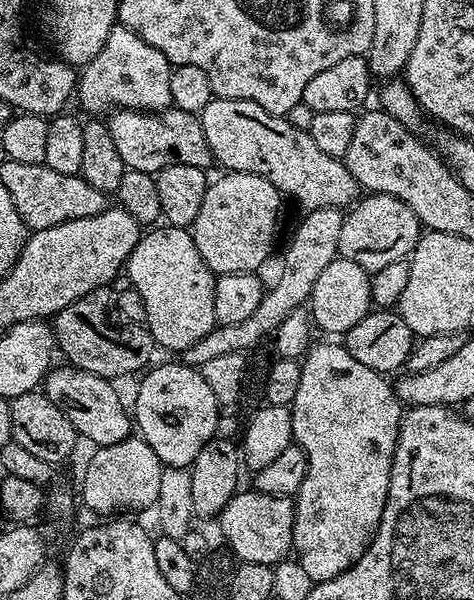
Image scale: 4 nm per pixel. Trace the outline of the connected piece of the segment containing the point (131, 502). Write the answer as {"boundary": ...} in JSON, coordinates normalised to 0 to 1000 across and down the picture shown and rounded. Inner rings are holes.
{"boundary":[[[274,727],[238,743],[205,748],[184,770],[175,790],[175,807],[167,827],[177,840],[196,853],[236,858],[243,850],[321,848],[340,812],[340,773],[323,747],[293,727]]]}

